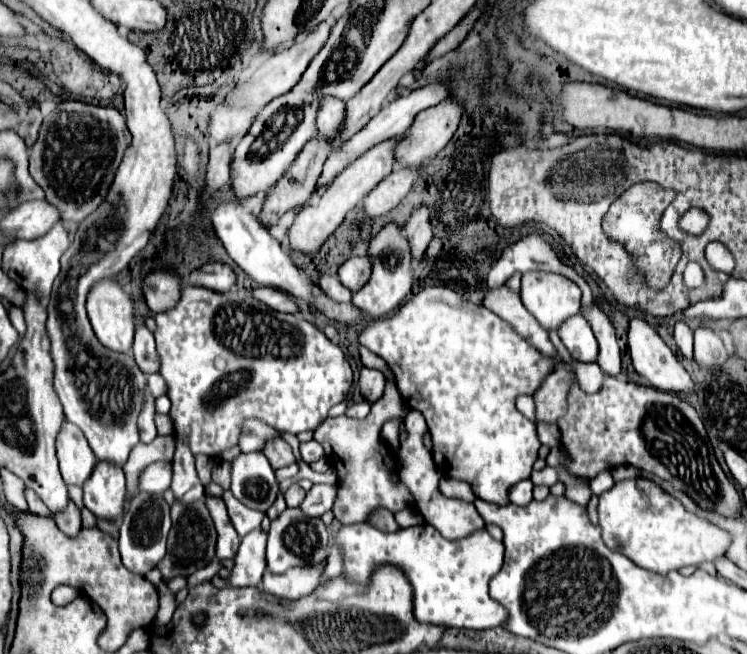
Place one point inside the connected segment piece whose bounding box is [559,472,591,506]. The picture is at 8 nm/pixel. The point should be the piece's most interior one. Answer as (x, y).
(578, 491)

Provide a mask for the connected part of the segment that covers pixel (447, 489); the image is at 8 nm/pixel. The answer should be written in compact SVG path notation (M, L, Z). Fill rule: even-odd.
M441 478L439 490L441 490L441 494L447 496L447 498L459 498L459 500L463 498L463 500L467 500L467 502L471 502L473 498L477 498L477 496L473 494L473 488L467 486L467 482L453 480L453 478Z

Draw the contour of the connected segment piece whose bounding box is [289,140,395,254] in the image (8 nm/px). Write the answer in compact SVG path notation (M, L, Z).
M385 140L381 144L377 144L375 148L367 150L363 156L359 156L353 164L349 164L339 178L335 180L335 184L321 196L321 200L313 206L305 206L299 210L299 214L295 216L295 222L289 228L289 242L293 250L301 250L305 254L315 254L325 240L335 232L335 228L343 222L345 214L349 210L353 210L367 194L373 186L377 186L395 166L395 158L393 158L393 144L395 140Z

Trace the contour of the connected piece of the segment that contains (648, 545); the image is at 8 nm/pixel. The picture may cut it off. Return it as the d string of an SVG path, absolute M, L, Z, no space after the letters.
M643 478L617 482L611 490L603 492L599 496L597 512L599 512L599 526L603 530L605 546L611 550L623 552L637 566L647 568L647 570L657 572L657 574L667 574L667 572L679 570L683 566L699 566L701 562L713 562L715 558L725 554L725 550L731 542L731 536L725 530L721 530L721 528L709 524L707 520L687 512L679 500L665 494L655 482L643 480Z

